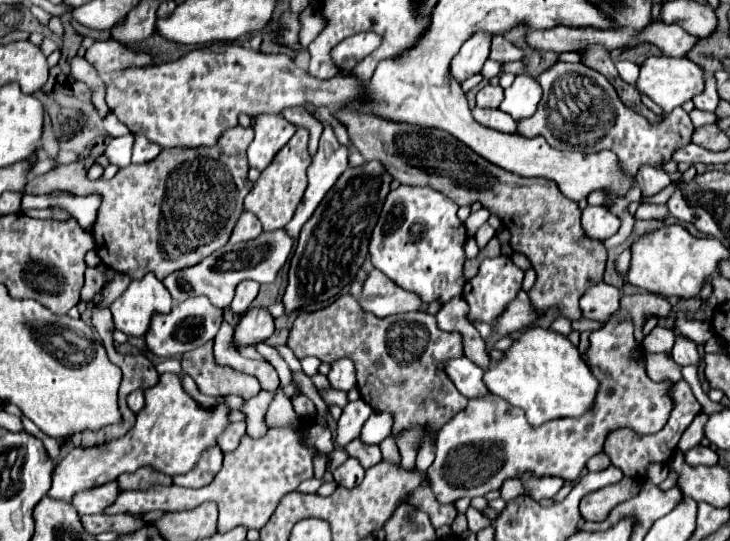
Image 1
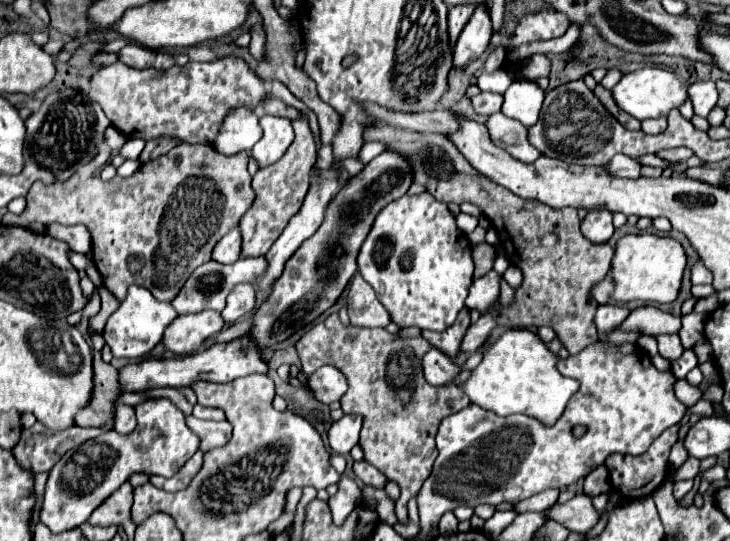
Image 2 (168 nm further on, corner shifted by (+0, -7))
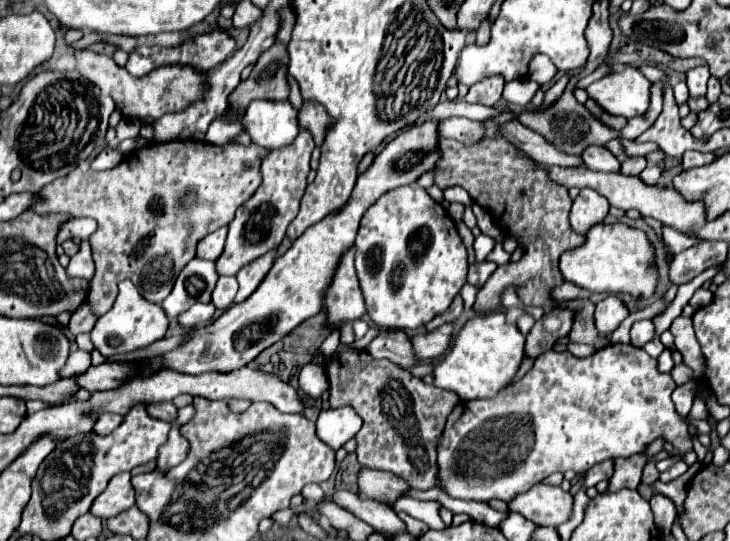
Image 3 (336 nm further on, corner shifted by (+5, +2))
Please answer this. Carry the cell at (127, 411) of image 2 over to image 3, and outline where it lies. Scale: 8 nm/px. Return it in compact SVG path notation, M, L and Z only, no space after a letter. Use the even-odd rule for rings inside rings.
M103 413L103 415L97 419L93 431L99 433L99 435L107 435L107 433L111 433L115 427L119 427L121 421L123 421L121 415L115 415L115 413Z

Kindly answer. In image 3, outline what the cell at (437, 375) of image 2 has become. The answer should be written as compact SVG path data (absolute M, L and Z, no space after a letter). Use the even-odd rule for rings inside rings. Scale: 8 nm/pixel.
M385 329L379 337L375 337L367 349L375 359L391 359L393 363L409 369L419 365L419 359L411 355L411 339L405 331L399 329Z

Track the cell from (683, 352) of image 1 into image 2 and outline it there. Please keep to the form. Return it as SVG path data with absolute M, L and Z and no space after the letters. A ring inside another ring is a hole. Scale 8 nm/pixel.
M660 334L660 336L656 336L656 342L658 342L660 356L664 356L668 360L676 360L684 352L678 334Z

